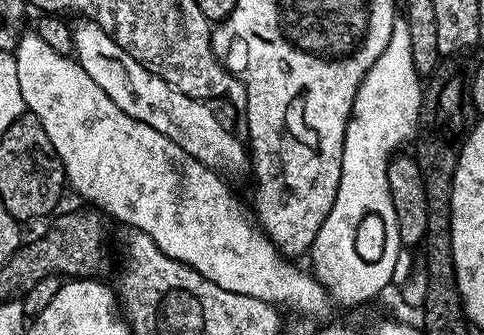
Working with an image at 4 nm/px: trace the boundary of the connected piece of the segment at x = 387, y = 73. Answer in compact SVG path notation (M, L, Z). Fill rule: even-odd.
M399 18L393 23L391 42L387 42L383 54L375 58L355 94L353 113L349 116L343 142L343 174L339 178L339 194L335 194L335 206L331 206L331 214L327 214L327 222L323 222L311 249L312 275L336 303L338 300L341 304L361 304L379 295L393 280L397 255L403 252L403 245L399 238L395 206L391 202L391 190L387 186L387 166L400 149L397 147L414 139L422 95L423 80L415 70L415 58L411 54L411 30L407 30L404 18Z

